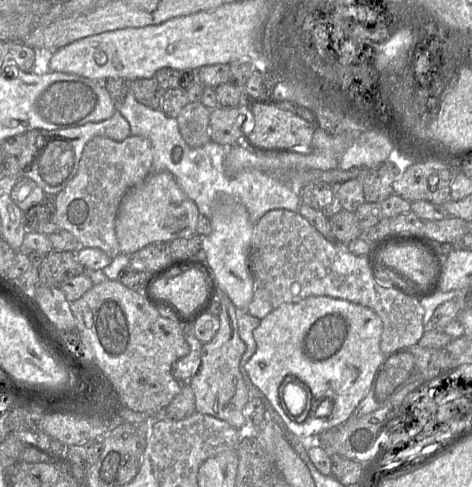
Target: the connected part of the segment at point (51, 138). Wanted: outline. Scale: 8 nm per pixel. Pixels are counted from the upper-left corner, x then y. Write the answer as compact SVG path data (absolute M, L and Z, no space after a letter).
M119 111L101 122L89 122L81 126L59 130L34 129L25 133L27 142L17 157L21 178L29 178L39 185L46 195L56 196L72 180L78 170L83 148L92 138L100 136L120 142L131 135L128 121Z

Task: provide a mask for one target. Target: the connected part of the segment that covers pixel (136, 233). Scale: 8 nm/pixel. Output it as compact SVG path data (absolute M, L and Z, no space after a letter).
M163 171L150 174L122 197L115 219L115 233L121 254L131 255L154 242L169 243L196 234L199 218L196 204L189 199L174 176Z

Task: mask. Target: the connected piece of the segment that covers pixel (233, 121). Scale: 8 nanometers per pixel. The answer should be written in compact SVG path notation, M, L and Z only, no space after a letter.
M217 106L210 110L210 138L211 141L223 146L238 143L244 112L237 108Z

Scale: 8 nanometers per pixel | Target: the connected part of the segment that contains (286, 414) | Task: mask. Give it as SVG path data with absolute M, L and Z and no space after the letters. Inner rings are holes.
M309 296L297 303L282 304L261 319L260 325L254 329L256 352L246 363L245 370L252 384L279 415L282 427L301 439L315 440L323 432L346 423L369 393L375 373L384 359L380 349L382 329L382 320L373 310L346 300ZM288 375L295 376L310 389L312 401L308 414L293 416L287 405L282 408L278 389ZM325 399L332 401L332 411L327 417L316 417L317 408Z

